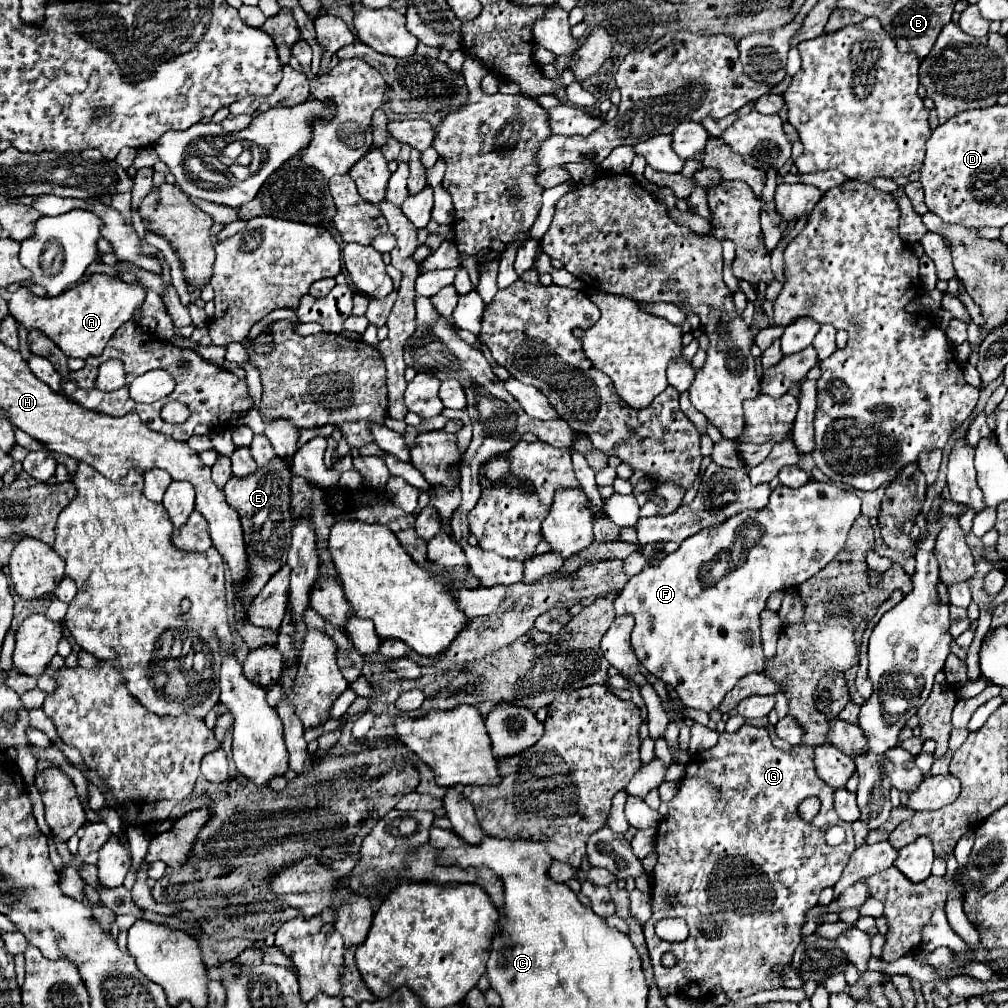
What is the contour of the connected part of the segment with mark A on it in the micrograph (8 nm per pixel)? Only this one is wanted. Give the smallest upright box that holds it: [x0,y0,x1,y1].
[9,273,145,357]

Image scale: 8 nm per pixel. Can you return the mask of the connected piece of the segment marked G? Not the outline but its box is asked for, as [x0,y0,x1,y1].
[643,725,855,1001]

